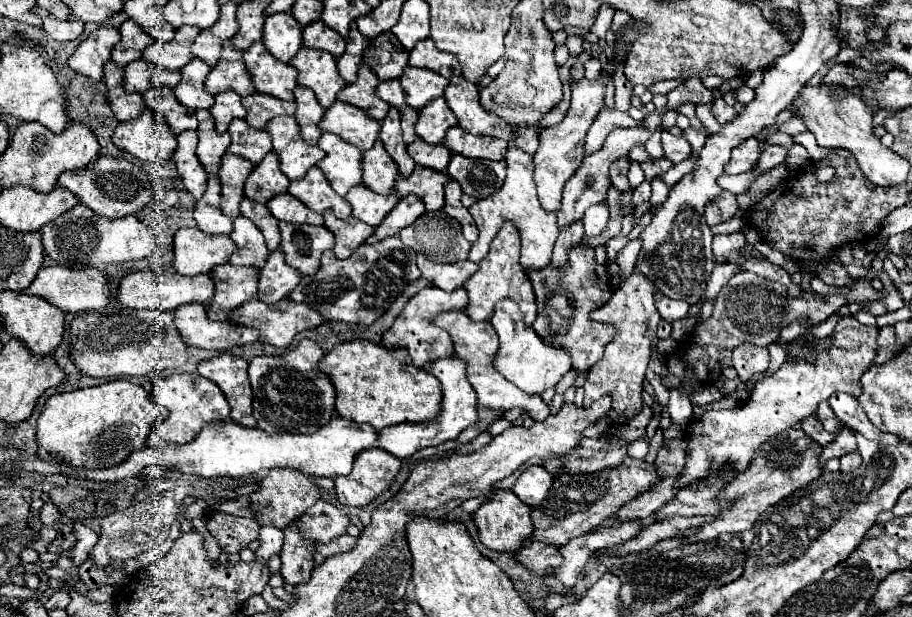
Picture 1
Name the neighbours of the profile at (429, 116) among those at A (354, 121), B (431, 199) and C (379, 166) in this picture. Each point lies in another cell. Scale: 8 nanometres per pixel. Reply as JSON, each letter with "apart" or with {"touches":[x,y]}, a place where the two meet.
{"A":"apart","B":"apart","C":"apart"}

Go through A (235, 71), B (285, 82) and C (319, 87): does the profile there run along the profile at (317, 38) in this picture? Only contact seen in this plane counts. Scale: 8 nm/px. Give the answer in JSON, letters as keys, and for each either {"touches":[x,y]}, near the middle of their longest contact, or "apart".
{"A":"apart","B":"apart","C":{"touches":[322,49]}}

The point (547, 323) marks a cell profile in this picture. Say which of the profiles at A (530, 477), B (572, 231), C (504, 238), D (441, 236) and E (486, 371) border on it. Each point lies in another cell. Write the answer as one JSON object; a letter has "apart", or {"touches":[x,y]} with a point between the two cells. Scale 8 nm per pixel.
{"A":"apart","B":{"touches":[566,256]},"C":{"touches":[535,296]},"D":"apart","E":"apart"}

